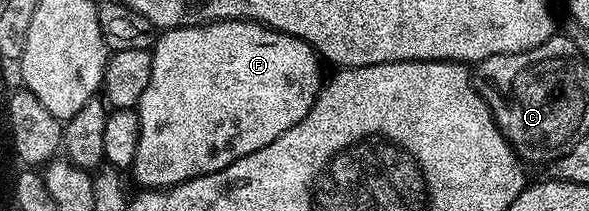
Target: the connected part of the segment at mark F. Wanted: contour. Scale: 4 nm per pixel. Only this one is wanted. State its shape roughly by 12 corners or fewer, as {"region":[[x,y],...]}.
{"region":[[258,21],[165,30],[132,174],[168,189],[268,147],[322,90]]}

